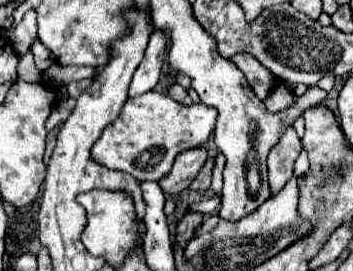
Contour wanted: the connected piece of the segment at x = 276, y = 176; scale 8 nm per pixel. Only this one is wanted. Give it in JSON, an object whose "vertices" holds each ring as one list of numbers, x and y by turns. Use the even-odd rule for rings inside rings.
{"vertices":[[289,126,267,156,267,160,271,160,269,186,273,194,277,194,283,188,283,184,293,176,293,164,299,152,301,152,301,140,295,134,293,126]]}

